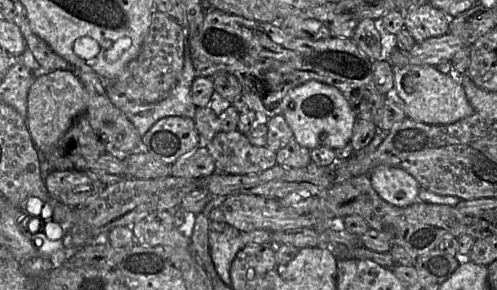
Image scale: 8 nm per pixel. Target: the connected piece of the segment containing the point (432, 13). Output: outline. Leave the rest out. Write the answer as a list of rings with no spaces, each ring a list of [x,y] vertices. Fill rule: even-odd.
[[[430,3],[403,12],[404,27],[416,42],[440,37],[449,32],[450,17]]]

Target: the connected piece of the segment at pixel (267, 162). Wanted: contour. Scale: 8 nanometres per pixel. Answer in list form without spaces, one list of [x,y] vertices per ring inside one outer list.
[[[219,131],[207,149],[215,162],[215,173],[255,175],[277,165],[276,153],[267,147],[250,144],[239,131]]]

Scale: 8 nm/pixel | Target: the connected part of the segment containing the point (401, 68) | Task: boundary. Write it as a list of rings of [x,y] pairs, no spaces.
[[[393,65],[394,87],[393,101],[399,103],[404,109],[407,118],[429,125],[447,125],[475,114],[469,103],[464,87],[449,74],[439,72],[430,65]]]

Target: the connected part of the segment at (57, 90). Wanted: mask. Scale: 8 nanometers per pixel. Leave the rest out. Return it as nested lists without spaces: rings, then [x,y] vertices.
[[[57,70],[36,77],[27,96],[26,123],[37,150],[45,155],[49,153],[76,119],[85,114],[86,107],[85,87],[71,71]]]

